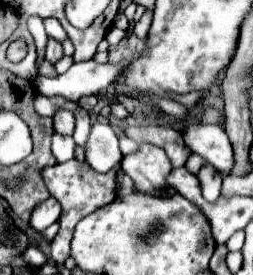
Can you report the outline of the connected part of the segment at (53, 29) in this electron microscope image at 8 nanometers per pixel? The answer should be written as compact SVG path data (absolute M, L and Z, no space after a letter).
M44 18L44 26L46 26L46 34L56 38L58 42L66 40L66 32L62 28L62 24L56 20L56 18Z

